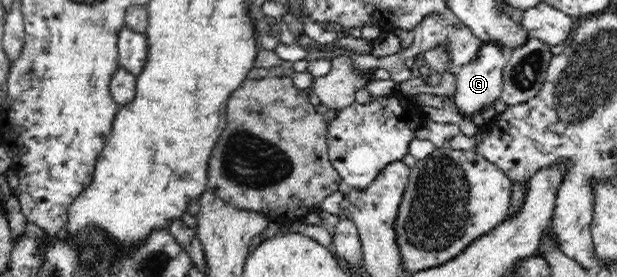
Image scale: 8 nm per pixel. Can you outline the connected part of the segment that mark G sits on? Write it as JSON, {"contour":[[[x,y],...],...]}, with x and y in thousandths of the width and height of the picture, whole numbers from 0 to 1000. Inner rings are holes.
{"contour":[[[778,148],[778,177],[771,206],[739,249],[739,307],[742,325],[736,343],[736,368],[746,390],[746,419],[752,430],[762,430],[762,415],[776,404],[788,386],[794,386],[812,350],[812,329],[817,300],[817,242],[822,217],[817,202],[818,170],[802,148]]]}

